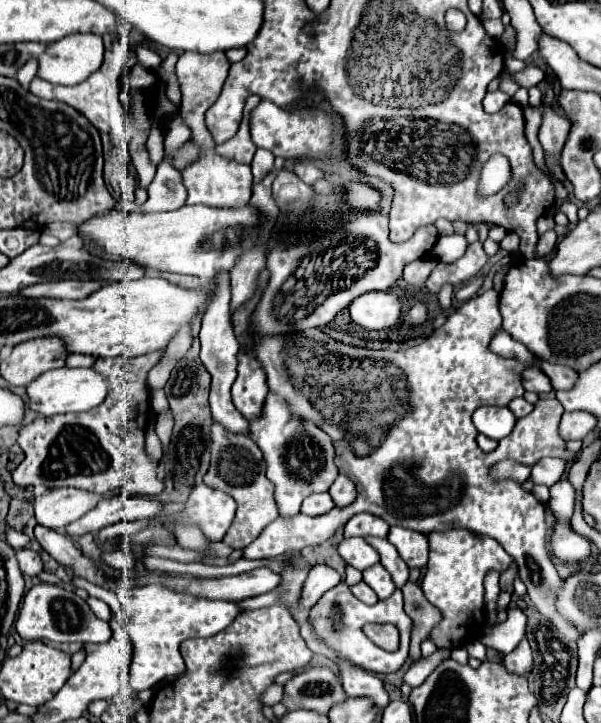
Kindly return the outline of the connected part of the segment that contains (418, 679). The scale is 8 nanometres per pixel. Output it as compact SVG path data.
M436 650L434 654L430 654L430 656L426 656L426 658L422 656L422 658L416 660L416 662L410 666L410 670L404 674L404 682L410 684L412 688L418 686L418 684L422 684L422 682L428 678L428 674L430 674L434 668L438 668L438 664L442 664L448 656L450 656L450 652L446 652L446 650Z

